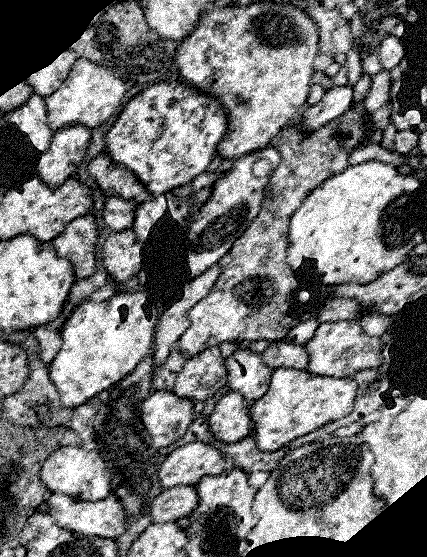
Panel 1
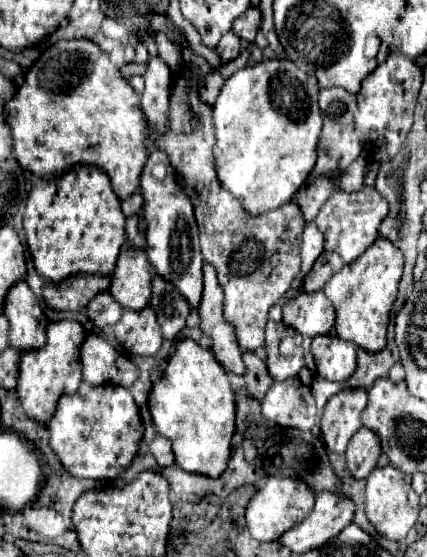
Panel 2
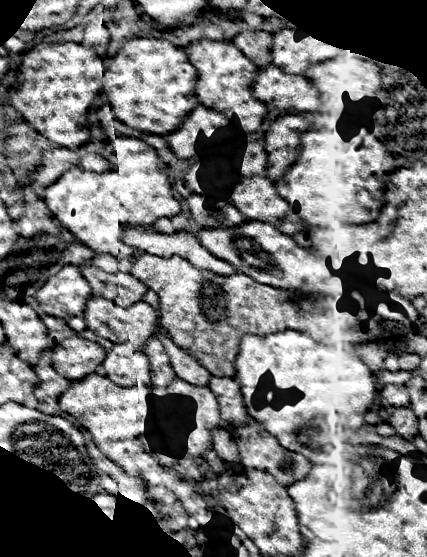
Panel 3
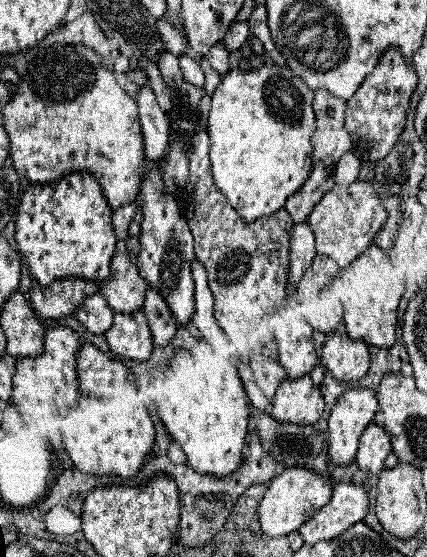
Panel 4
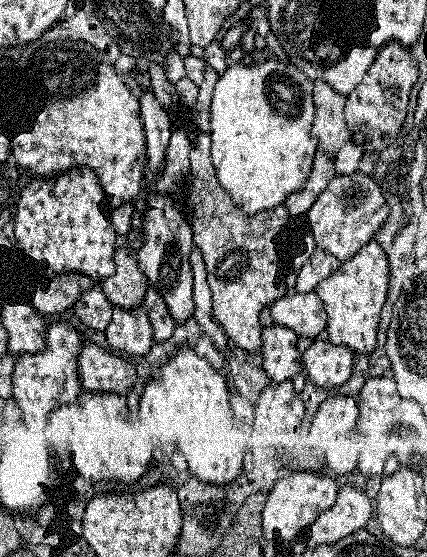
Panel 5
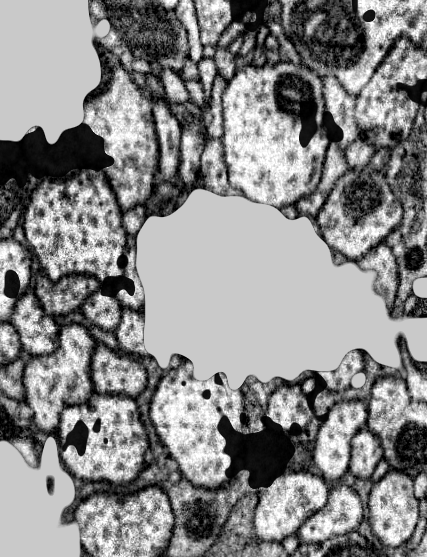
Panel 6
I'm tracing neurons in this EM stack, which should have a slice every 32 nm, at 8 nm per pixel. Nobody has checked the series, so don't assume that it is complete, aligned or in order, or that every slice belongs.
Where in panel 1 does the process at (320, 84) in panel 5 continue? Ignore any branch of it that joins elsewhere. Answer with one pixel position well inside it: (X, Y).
(393, 293)

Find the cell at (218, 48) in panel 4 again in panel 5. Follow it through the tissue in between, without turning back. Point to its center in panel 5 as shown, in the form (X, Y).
(215, 55)

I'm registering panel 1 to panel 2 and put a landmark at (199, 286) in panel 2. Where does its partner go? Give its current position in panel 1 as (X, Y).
(198, 272)

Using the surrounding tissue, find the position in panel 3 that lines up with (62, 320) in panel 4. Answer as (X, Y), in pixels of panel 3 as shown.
(264, 129)

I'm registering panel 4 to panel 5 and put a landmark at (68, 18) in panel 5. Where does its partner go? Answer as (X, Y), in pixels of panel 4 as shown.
(69, 24)

